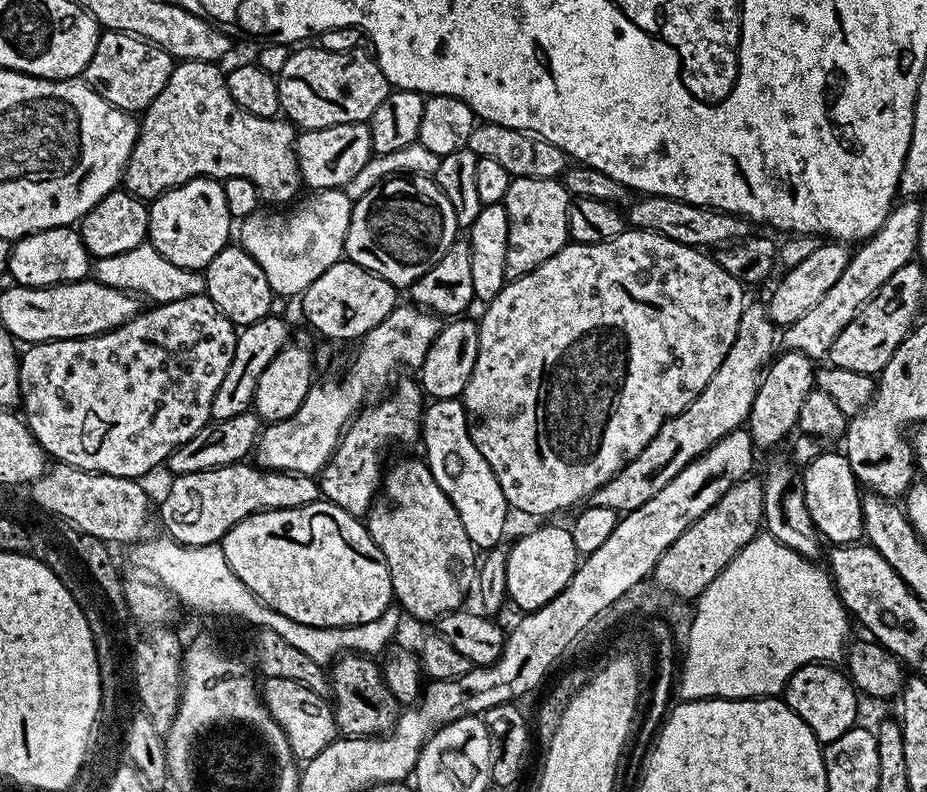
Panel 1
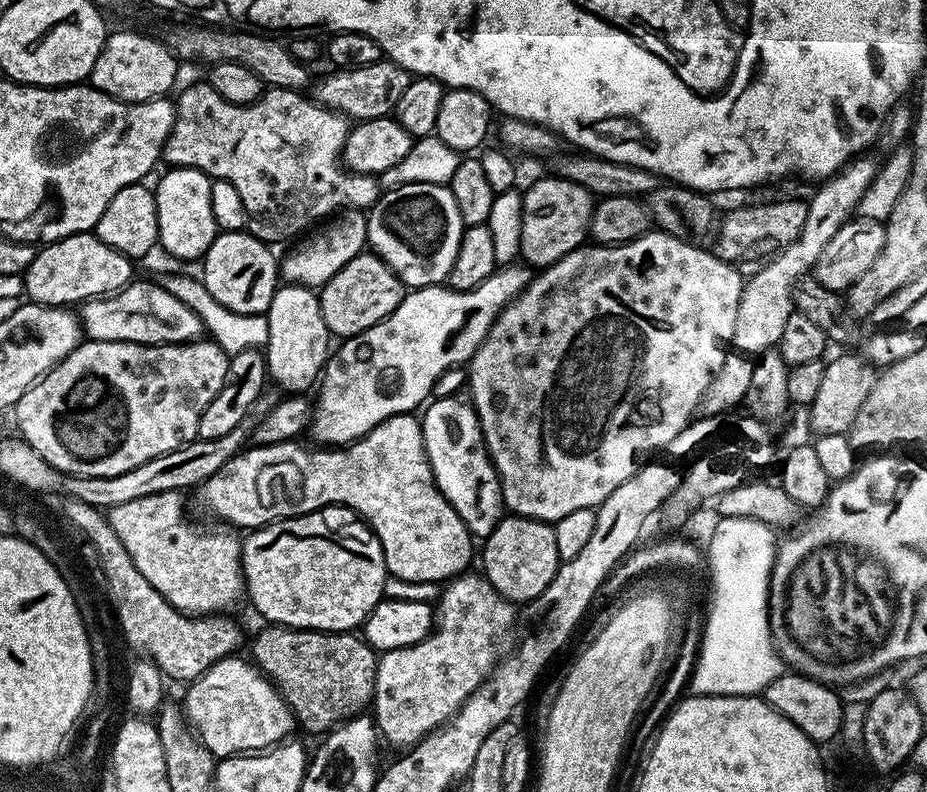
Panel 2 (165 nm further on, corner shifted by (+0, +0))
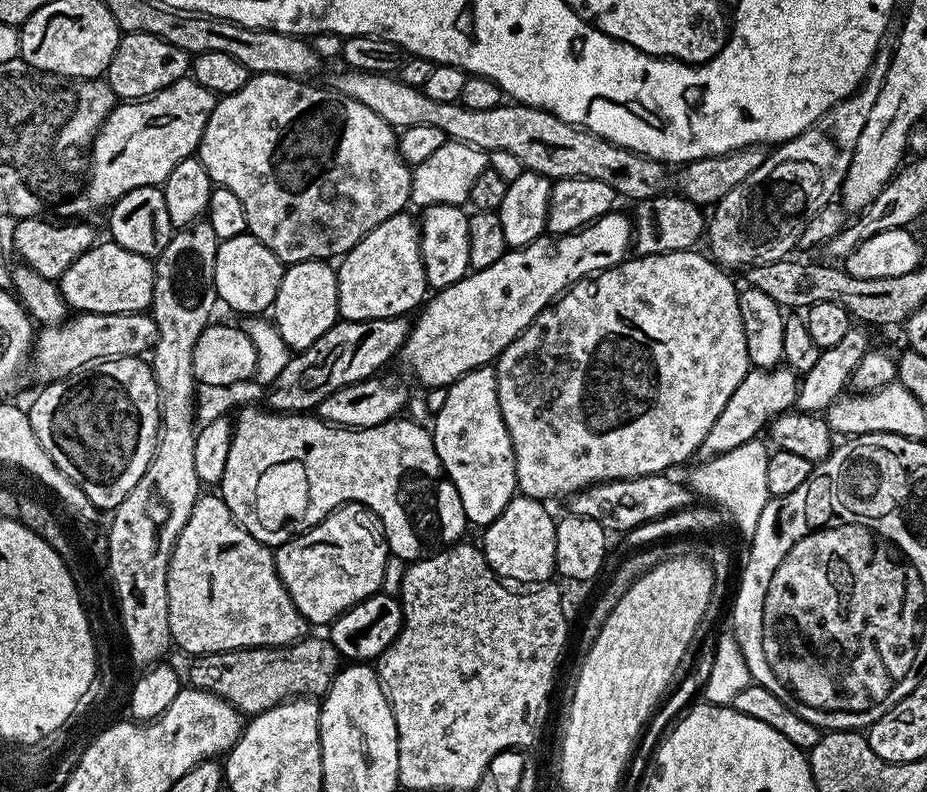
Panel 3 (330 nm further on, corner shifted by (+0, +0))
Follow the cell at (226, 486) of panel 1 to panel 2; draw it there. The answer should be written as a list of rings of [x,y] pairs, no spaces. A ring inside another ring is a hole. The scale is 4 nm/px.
[[[415,415],[392,416],[374,426],[361,440],[353,440],[347,446],[332,446],[327,450],[315,447],[303,448],[296,440],[283,440],[280,444],[261,444],[241,450],[218,470],[218,474],[202,486],[204,500],[210,511],[225,525],[233,529],[251,530],[265,528],[275,520],[288,520],[292,516],[305,516],[307,512],[319,512],[329,506],[351,508],[357,517],[363,518],[384,547],[384,567],[389,577],[397,581],[408,581],[413,586],[432,584],[435,580],[447,582],[463,573],[472,560],[474,537],[463,522],[453,519],[452,536],[444,536],[431,528],[416,513],[416,508],[427,500],[441,499],[436,481],[432,479],[432,468],[424,452],[424,439],[419,419]]]

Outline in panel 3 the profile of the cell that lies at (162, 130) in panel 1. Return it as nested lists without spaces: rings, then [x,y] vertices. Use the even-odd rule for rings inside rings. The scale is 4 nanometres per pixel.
[[[269,72],[249,75],[246,86],[242,86],[242,90],[217,99],[214,110],[206,122],[206,130],[202,134],[198,149],[198,163],[206,170],[213,185],[230,190],[230,194],[236,195],[238,202],[242,202],[242,210],[246,210],[248,232],[254,238],[258,238],[258,242],[262,242],[262,246],[271,250],[285,266],[301,264],[307,260],[328,262],[333,259],[331,256],[343,257],[344,253],[350,251],[364,235],[374,230],[374,226],[386,222],[386,218],[403,212],[409,207],[408,195],[412,185],[412,168],[401,160],[397,133],[387,122],[378,118],[374,110],[366,110],[366,106],[362,106],[362,102],[354,98],[346,98],[342,93],[329,90],[327,87],[326,89],[315,88],[312,84],[304,83],[308,82],[300,78],[279,76]]]

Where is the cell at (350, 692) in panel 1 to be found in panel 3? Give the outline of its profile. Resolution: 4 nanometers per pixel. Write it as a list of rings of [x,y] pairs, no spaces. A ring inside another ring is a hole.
[[[311,636],[277,648],[239,648],[195,657],[188,668],[188,676],[186,672],[187,683],[220,696],[248,718],[283,700],[319,697],[327,692],[333,677],[340,671],[342,657],[331,640]]]

